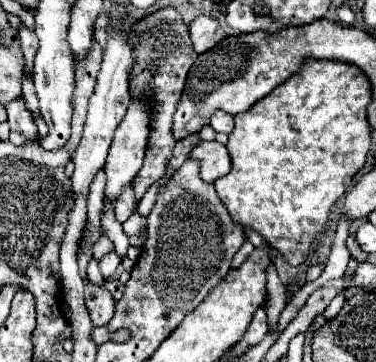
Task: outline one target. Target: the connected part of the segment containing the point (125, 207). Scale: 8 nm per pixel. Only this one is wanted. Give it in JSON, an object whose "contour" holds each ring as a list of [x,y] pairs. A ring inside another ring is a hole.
{"contour":[[[129,183],[123,188],[121,195],[116,200],[115,217],[119,223],[127,221],[135,213],[135,194],[133,183]]]}

